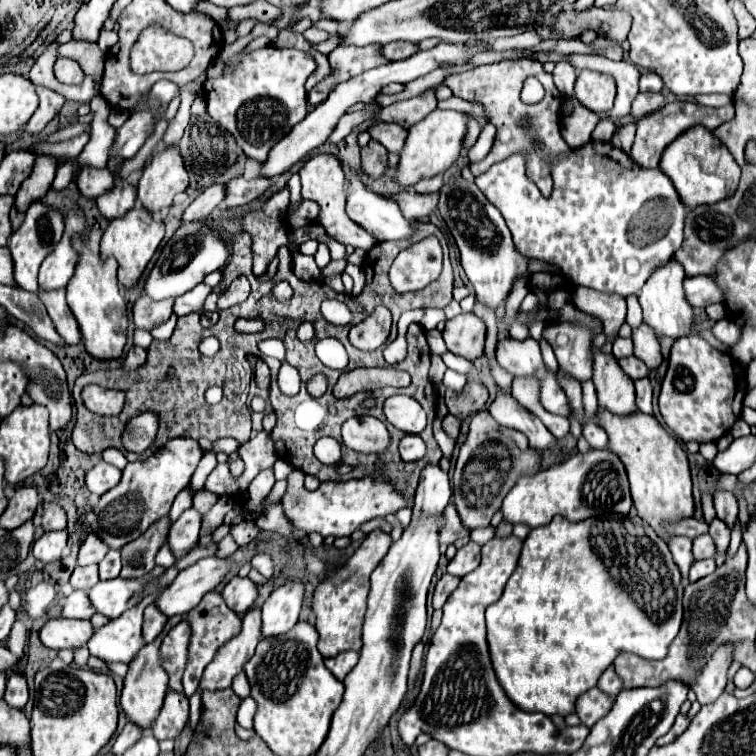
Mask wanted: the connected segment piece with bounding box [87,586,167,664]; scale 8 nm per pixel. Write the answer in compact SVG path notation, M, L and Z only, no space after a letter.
M160 587L155 593L145 596L145 600L137 608L123 612L107 626L97 628L93 638L87 642L91 656L97 656L105 662L129 664L137 656L137 652L145 646L141 632L143 608L153 603L166 587Z

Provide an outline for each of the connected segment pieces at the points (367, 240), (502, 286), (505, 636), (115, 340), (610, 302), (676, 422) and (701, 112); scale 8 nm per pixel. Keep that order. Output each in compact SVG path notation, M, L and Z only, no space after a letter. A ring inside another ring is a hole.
M315 154L309 162L303 164L303 168L299 170L299 176L301 176L301 196L305 200L313 200L319 204L317 224L321 224L325 228L325 232L331 238L335 238L337 242L341 242L343 246L371 250L371 246L377 240L369 232L365 232L361 226L357 226L353 220L349 220L349 216L345 212L345 194L343 194L345 174L343 174L341 162L331 154Z
M451 176L439 192L439 214L451 230L459 252L461 266L475 288L475 296L479 302L491 306L493 310L505 302L511 292L515 278L519 276L517 268L517 250L511 240L511 232L505 224L501 212L481 194L475 182L467 182L463 176Z
M561 516L553 518L549 524L537 530L531 530L523 542L517 570L511 574L503 596L487 608L487 614L485 614L487 616L487 642L489 642L493 668L507 696L521 710L543 712L547 716L573 714L577 696L591 690L597 684L599 676L603 674L607 666L613 664L617 654L633 652L647 660L661 660L667 656L667 648L681 627L682 578L672 558L670 557L667 562L671 568L671 588L669 592L663 590L663 596L661 596L663 618L655 622L611 578L605 564L591 548L589 530L591 530L591 520L569 522L567 518L561 518Z
M73 238L73 246L79 252L79 262L73 278L67 284L67 304L79 322L79 332L83 334L85 350L95 360L117 360L123 354L127 344L127 306L119 296L117 284L117 260L103 260L99 254L93 254L87 248L87 242Z
M577 286L575 294L573 294L573 304L587 314L593 314L597 318L603 320L603 332L607 336L615 336L621 324L625 322L625 298L617 296L617 294L601 294L601 292L593 292L591 288L583 288Z
M685 336L675 340L671 348L669 370L659 396L659 410L665 424L683 442L717 442L731 430L735 420L739 420L745 392L747 380L741 364L737 370L737 362L729 354L711 348L701 336Z
M675 100L671 104L665 104L661 110L641 118L637 122L637 136L635 136L635 144L633 144L633 150L631 150L631 158L641 164L641 166L647 166L647 168L657 168L659 166L659 158L663 154L663 150L677 138L681 136L685 130L693 128L693 126L705 126L707 130L713 130L717 128L719 124L727 122L734 117L734 107L726 106L721 108L705 108L705 106L699 106L695 102L683 102L683 100Z

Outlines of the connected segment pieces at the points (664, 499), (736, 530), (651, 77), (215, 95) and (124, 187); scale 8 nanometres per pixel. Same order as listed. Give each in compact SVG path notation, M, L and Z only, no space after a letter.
M599 408L597 422L609 434L609 450L615 452L621 458L621 462L625 464L625 470L627 470L627 476L631 482L633 506L637 508L639 516L665 542L669 542L671 534L667 534L665 524L673 524L683 518L691 518L695 512L687 454L683 452L679 442L675 438L671 438L653 416L647 416L641 412L629 414L629 416L615 416L615 414Z
M737 520L735 526L733 526L733 532L731 532L731 544L729 544L729 550L727 550L727 558L731 558L731 556L737 552L741 540L743 540L743 538L741 538L741 522Z
M645 72L641 76L641 82L639 82L641 92L661 92L661 88L663 88L663 80L655 72Z
M265 46L257 50L241 50L225 60L225 68L217 78L205 80L205 100L209 116L233 134L239 148L253 160L265 162L269 150L289 134L307 114L305 80L315 72L317 62L309 52L295 48Z
M117 178L113 190L109 190L107 194L97 198L97 206L99 206L101 216L107 222L111 222L119 216L125 216L125 212L129 212L133 208L135 198L137 198L135 196L135 186L125 178Z

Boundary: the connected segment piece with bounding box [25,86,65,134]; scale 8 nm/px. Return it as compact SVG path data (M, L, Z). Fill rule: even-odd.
M37 86L37 94L39 94L39 108L35 110L25 128L29 134L39 134L59 114L59 110L65 104L65 96L53 92L51 88Z

